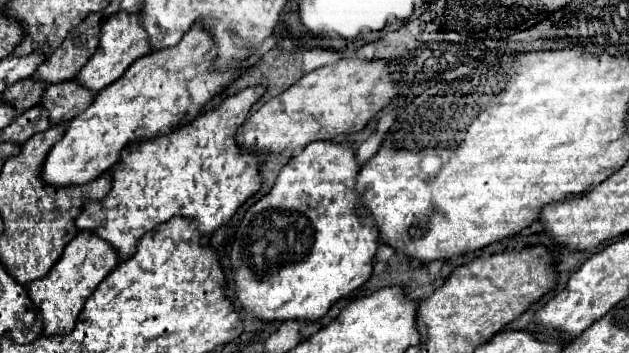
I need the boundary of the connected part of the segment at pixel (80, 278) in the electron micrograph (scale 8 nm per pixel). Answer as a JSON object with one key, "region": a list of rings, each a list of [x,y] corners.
{"region":[[[80,232],[64,250],[60,260],[54,264],[50,274],[42,280],[28,284],[28,298],[42,312],[44,334],[46,336],[66,336],[76,324],[76,318],[86,302],[86,298],[96,290],[96,286],[106,278],[112,268],[118,266],[118,256],[114,248],[92,232]]]}

